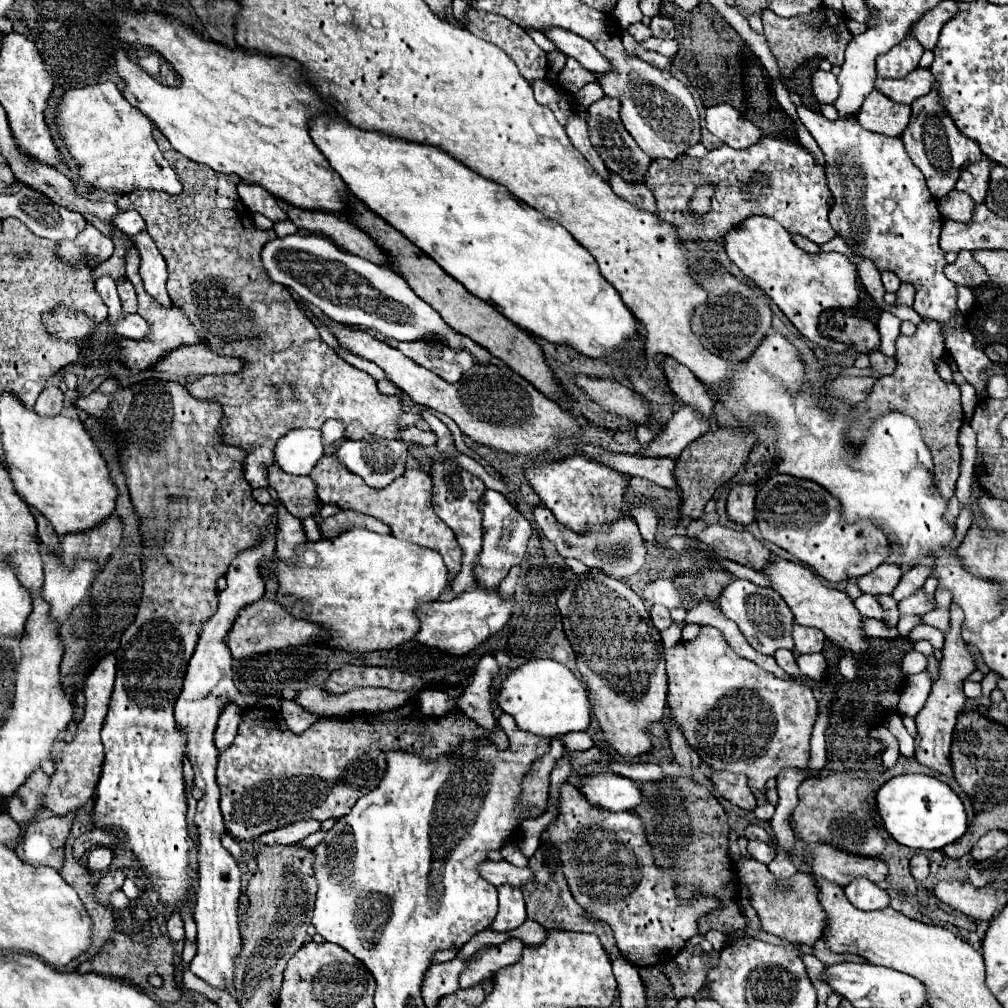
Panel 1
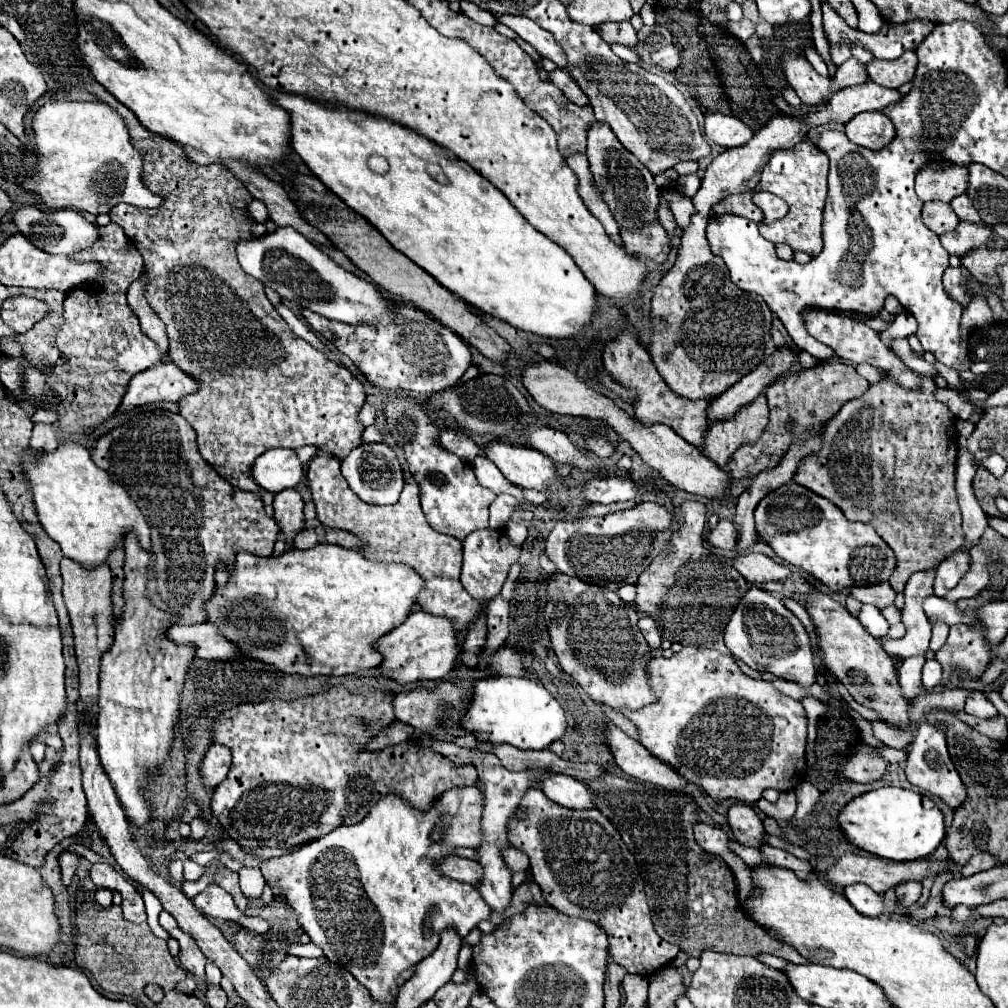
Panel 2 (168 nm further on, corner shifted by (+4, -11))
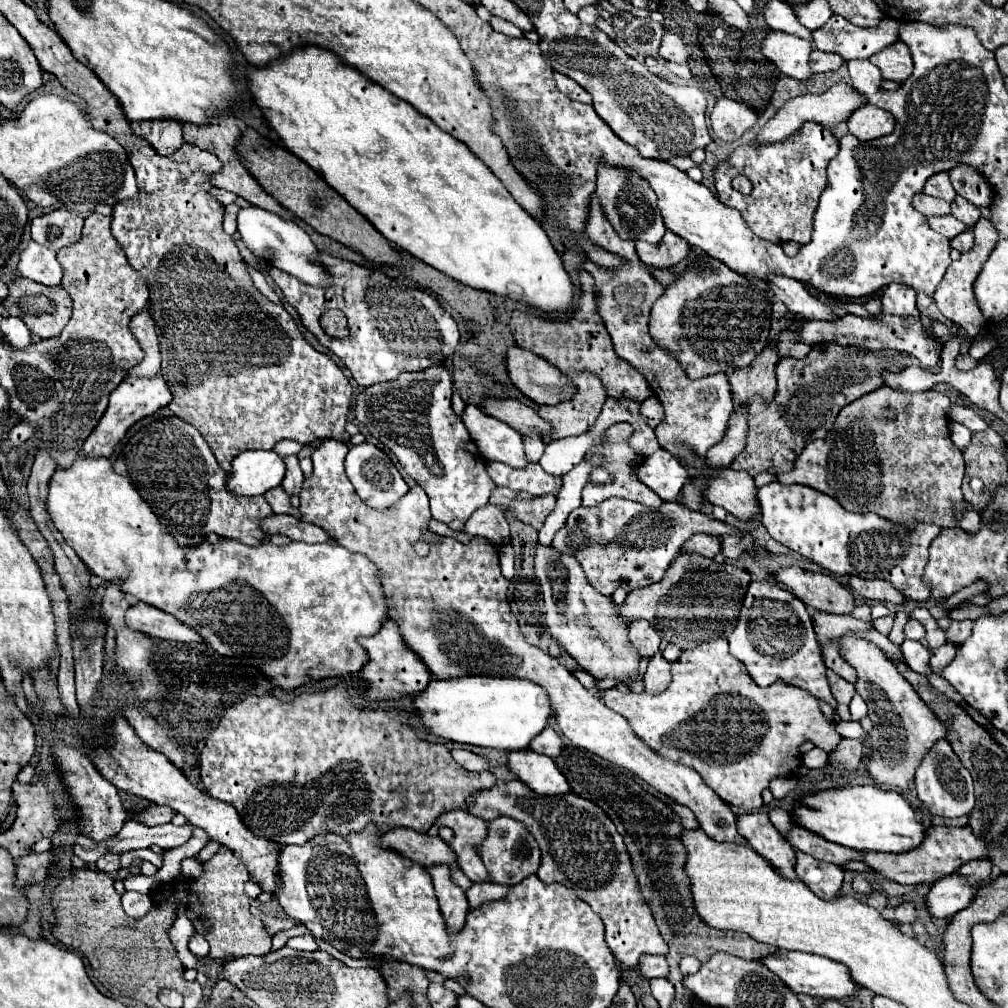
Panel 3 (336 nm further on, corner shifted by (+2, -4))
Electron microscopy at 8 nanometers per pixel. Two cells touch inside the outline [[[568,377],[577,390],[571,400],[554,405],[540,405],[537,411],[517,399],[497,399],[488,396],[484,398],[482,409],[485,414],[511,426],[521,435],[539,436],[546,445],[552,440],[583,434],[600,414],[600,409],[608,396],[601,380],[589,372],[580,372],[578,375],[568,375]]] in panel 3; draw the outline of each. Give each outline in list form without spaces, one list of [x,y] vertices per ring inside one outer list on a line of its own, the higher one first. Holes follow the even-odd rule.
[[[580,372],[568,377],[577,390],[571,400],[554,405],[540,405],[538,410],[539,416],[552,425],[551,435],[542,436],[542,441],[546,445],[552,440],[587,431],[592,421],[600,414],[600,409],[608,397],[601,380],[591,373]]]
[[[488,396],[484,398],[482,409],[485,414],[511,426],[521,435],[542,438],[553,432],[551,422],[544,420],[537,410],[517,399],[497,399]]]

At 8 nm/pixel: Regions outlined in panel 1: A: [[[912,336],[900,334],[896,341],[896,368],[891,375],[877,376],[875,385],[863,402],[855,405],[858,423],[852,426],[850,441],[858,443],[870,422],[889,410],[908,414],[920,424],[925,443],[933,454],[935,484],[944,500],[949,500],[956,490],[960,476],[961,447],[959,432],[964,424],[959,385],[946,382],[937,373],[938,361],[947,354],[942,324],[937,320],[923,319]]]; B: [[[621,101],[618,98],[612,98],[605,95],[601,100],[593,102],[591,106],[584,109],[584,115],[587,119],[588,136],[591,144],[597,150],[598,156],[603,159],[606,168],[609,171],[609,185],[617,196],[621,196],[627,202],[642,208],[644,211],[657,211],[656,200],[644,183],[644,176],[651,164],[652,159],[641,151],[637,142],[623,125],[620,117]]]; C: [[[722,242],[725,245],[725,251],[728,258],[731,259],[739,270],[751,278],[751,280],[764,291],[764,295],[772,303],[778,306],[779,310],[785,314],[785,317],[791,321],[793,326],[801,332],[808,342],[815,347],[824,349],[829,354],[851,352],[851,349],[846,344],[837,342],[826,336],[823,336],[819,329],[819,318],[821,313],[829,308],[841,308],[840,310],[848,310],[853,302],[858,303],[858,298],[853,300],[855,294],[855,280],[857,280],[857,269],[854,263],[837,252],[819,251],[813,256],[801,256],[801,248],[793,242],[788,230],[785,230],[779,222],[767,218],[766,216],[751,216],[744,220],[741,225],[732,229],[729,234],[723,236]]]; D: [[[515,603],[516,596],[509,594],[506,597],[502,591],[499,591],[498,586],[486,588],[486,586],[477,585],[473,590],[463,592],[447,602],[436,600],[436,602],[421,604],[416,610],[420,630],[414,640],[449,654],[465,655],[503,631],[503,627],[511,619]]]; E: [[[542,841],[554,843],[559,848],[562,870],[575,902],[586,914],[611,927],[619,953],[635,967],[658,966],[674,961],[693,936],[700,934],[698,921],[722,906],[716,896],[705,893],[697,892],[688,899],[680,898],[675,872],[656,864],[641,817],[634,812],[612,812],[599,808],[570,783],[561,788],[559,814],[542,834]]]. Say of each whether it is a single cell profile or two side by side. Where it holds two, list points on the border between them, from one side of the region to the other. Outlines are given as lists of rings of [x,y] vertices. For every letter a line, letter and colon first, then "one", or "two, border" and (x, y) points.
A: one
B: two, border (609, 171), (613, 171), (632, 182), (643, 181)
C: one
D: one
E: one

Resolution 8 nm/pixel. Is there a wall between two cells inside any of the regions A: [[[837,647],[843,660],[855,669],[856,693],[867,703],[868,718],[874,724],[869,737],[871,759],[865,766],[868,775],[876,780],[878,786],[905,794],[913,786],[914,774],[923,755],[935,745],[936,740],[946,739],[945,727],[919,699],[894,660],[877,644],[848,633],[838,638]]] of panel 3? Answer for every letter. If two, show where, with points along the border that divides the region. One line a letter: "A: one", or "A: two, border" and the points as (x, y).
A: one

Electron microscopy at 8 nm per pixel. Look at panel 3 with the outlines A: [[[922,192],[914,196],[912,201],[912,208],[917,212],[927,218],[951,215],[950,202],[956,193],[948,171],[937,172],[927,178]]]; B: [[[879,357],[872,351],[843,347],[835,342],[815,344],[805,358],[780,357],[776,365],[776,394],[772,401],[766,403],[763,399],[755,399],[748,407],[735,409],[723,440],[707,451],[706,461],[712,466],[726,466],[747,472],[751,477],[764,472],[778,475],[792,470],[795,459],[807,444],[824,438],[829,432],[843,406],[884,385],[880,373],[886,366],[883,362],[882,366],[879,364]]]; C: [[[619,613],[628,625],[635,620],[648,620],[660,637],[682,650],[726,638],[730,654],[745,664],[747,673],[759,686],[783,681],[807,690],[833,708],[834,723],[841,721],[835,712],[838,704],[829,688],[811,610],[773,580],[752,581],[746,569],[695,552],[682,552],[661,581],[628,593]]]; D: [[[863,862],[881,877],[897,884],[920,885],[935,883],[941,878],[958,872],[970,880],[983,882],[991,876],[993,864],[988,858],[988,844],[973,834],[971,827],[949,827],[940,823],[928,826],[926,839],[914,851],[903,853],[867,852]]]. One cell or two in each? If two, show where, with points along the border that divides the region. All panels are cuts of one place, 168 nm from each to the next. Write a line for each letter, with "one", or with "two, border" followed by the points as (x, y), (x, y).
A: two, border (923, 193), (938, 197), (949, 203)
B: two, border (748, 407), (745, 443), (729, 464), (730, 466)
C: two, border (752, 581), (743, 596), (736, 624), (729, 632), (728, 638)
D: two, border (987, 858), (970, 859), (958, 871)

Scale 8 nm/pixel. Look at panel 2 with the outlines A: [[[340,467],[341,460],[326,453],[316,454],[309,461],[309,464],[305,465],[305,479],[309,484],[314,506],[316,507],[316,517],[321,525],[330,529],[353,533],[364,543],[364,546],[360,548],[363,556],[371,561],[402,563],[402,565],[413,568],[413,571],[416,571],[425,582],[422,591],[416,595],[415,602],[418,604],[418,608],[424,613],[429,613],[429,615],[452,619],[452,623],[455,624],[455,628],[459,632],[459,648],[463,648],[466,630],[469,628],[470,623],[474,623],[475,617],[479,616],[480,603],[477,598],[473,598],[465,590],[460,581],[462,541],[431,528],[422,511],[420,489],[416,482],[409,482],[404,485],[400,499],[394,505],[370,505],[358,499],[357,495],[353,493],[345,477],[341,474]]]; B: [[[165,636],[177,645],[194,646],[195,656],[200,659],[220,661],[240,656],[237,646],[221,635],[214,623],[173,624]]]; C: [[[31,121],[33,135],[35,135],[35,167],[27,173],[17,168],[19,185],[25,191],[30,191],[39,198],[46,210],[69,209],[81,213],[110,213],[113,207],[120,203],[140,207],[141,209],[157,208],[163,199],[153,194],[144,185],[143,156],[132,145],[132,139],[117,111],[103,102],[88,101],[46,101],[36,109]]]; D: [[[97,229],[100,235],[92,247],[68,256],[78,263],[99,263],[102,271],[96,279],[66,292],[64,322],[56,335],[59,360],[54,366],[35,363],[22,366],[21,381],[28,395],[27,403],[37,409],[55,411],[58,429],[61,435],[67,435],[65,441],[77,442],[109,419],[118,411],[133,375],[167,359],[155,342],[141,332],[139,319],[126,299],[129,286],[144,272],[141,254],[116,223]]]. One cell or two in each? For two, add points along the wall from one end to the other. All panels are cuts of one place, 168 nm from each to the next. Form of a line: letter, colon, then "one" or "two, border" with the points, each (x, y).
A: one
B: one
C: one
D: one

